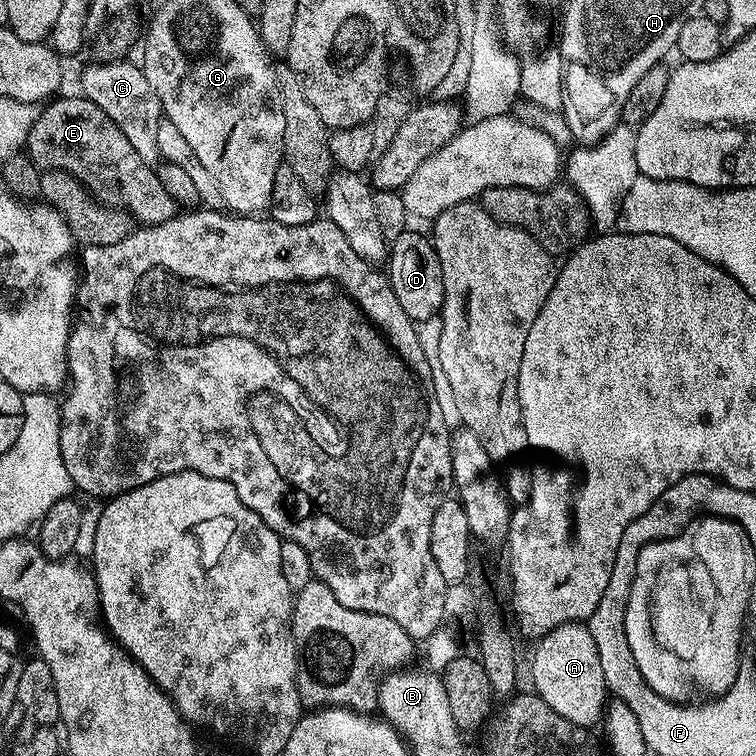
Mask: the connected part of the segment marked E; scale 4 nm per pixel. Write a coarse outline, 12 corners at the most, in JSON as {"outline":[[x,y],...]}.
{"outline":[[83,94],[39,109],[26,155],[137,225],[178,205]]}

